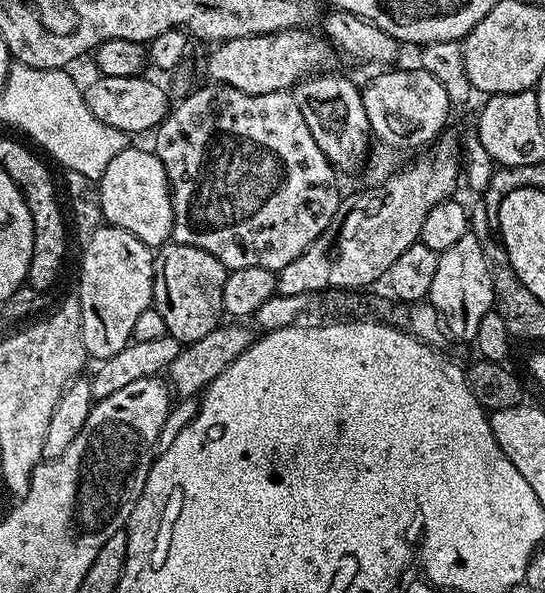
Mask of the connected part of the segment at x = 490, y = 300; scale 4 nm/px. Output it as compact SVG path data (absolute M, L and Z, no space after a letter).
M471 233L463 235L455 245L450 245L450 249L439 252L439 257L427 302L438 312L442 326L451 338L453 335L456 339L475 340L482 317L494 307L492 268L488 258L478 237Z

